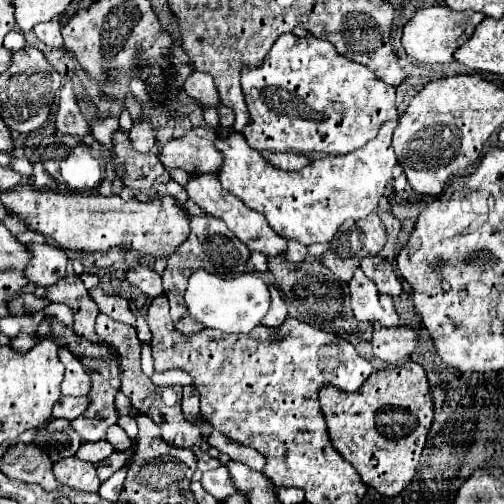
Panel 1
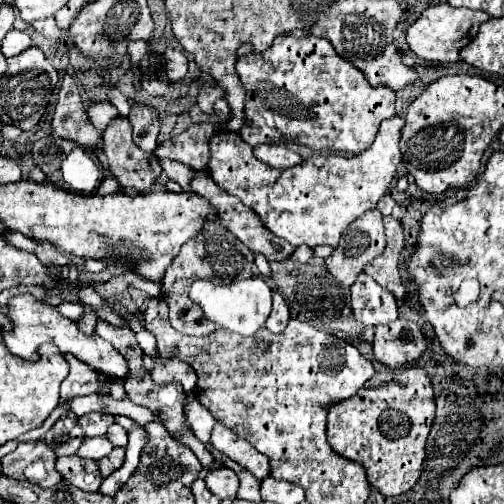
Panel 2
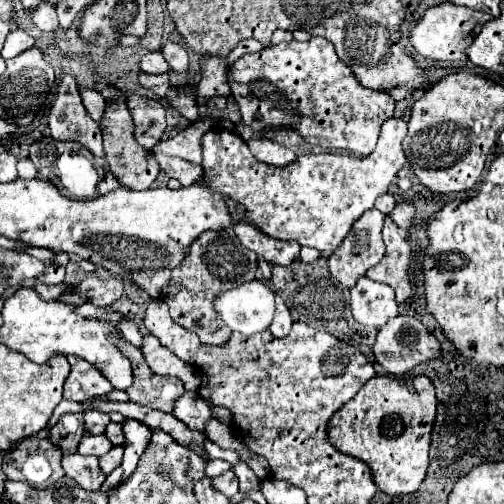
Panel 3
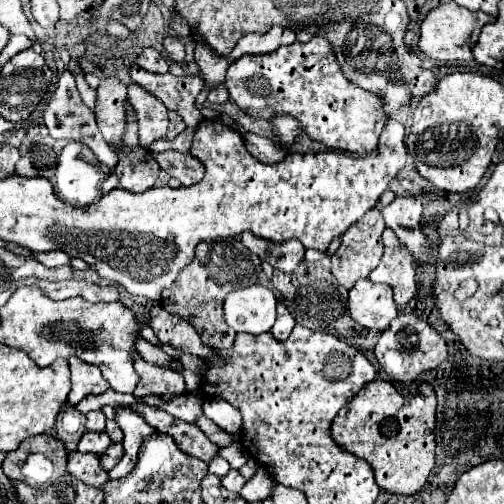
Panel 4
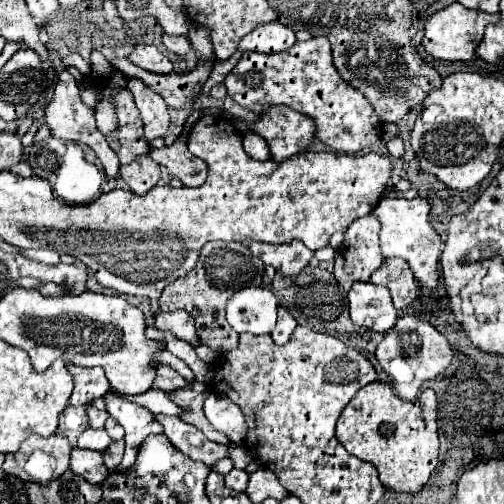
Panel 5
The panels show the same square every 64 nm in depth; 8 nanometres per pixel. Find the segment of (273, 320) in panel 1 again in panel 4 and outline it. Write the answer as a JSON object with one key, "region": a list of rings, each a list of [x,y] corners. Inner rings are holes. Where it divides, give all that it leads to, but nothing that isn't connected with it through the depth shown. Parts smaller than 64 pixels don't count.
{"region":[[[278,302],[278,318],[276,318],[276,324],[274,324],[274,328],[272,328],[272,336],[274,336],[276,340],[284,342],[284,340],[290,336],[294,324],[296,324],[296,320],[294,320],[292,314],[288,312],[288,308],[286,308],[282,302]]]}

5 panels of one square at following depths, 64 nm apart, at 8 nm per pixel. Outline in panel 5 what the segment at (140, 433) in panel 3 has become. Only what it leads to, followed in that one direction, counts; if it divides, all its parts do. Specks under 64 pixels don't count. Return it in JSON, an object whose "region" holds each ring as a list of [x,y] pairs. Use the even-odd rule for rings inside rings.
{"region":[[[112,388],[104,394],[104,402],[106,402],[108,414],[126,430],[126,436],[124,436],[126,454],[120,468],[130,468],[136,460],[136,452],[144,442],[144,438],[150,434],[160,434],[164,428],[148,408],[126,400],[124,394]]]}

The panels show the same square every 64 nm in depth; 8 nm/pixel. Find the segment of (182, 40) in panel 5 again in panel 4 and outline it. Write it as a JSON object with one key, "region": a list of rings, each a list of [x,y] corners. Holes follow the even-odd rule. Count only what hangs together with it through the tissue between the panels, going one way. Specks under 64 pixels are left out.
{"region":[[[166,36],[164,38],[164,50],[168,52],[168,56],[172,58],[172,60],[184,60],[184,44],[178,40],[178,38],[174,38],[174,36]]]}

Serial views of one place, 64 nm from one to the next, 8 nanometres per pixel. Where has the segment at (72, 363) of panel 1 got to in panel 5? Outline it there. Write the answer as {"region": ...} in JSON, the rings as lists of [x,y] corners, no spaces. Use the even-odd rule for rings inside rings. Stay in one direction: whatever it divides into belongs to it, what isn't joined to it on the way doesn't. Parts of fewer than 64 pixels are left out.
{"region":[[[66,364],[66,366],[74,378],[74,392],[70,396],[72,406],[84,406],[92,398],[100,398],[104,396],[104,392],[108,392],[110,384],[102,368],[80,368],[74,364]]]}

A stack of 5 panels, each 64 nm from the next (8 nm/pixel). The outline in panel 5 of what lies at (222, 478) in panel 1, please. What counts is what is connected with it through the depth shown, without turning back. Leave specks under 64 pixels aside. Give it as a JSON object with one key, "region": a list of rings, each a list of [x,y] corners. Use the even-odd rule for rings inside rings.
{"region":[[[230,470],[226,476],[226,486],[232,490],[246,490],[248,486],[248,474],[244,470]]]}

